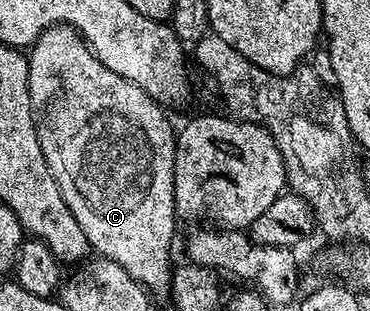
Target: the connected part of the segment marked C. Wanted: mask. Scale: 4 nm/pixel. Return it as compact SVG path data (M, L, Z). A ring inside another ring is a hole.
M49 27L27 51L29 92L35 129L47 169L59 185L64 204L100 257L123 266L133 280L159 295L172 286L171 245L177 214L174 205L175 127L165 116L166 108L143 93L139 85L111 73L107 65L89 52L73 27Z

